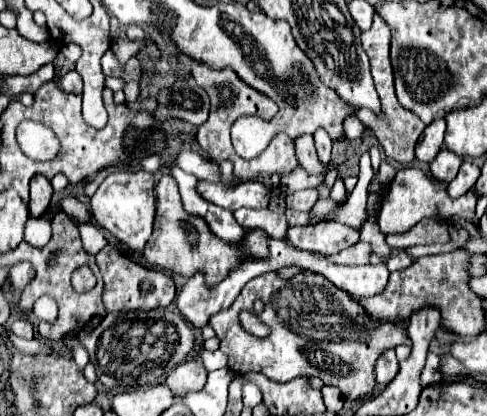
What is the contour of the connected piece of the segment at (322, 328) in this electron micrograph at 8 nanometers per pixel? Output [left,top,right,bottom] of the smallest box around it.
[209,272,411,400]

